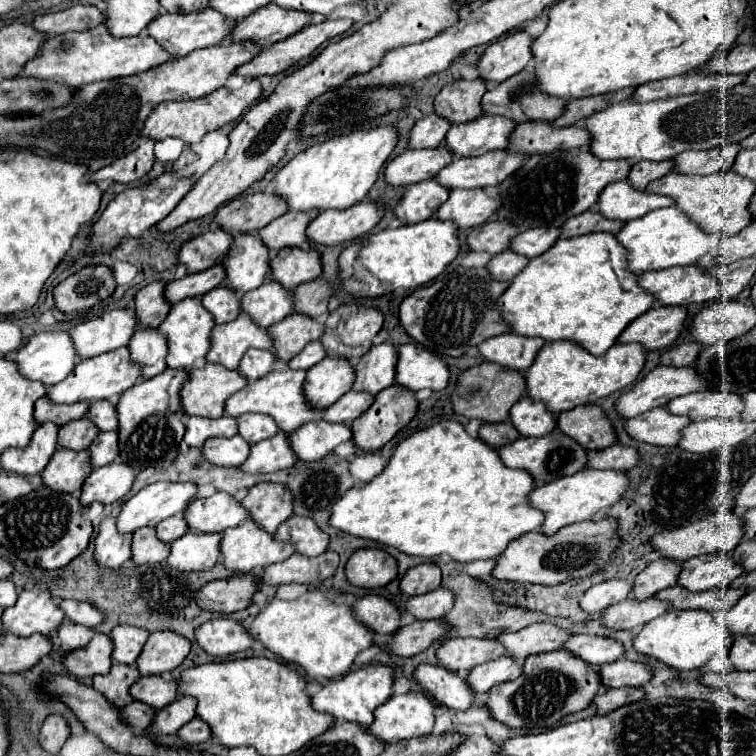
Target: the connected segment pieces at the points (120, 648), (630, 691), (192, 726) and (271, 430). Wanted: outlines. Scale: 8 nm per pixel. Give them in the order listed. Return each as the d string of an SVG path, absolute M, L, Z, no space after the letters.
M115 626L111 632L115 646L113 660L121 664L133 664L139 658L149 634L149 630L141 630L137 626Z
M629 686L629 688L609 688L607 692L599 694L593 702L597 704L599 708L599 714L607 714L611 710L617 710L621 708L623 704L629 704L629 702L637 702L645 698L645 692L641 688L635 688L635 686Z
M193 718L191 722L187 722L177 734L185 744L203 744L213 736L209 724L201 722L201 718Z
M243 414L243 416L239 416L239 434L249 444L257 444L265 438L275 436L277 432L279 432L277 424L267 414Z

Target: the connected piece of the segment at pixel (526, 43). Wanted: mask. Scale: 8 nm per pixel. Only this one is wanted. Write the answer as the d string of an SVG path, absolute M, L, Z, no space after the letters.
M523 30L493 42L477 64L479 76L487 82L503 82L513 74L521 72L533 58L531 44L533 36Z

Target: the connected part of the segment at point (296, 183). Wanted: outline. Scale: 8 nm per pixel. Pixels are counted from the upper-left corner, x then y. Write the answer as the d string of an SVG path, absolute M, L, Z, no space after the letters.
M377 126L369 130L353 130L349 134L333 136L327 142L315 144L293 160L289 160L277 174L275 174L275 194L287 198L289 210L345 210L361 200L365 200L371 186L377 182L379 172L391 152L397 146L399 132L395 126Z

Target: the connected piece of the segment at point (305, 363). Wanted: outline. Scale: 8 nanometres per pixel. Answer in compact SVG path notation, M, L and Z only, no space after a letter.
M315 340L315 342L309 342L297 356L293 356L289 360L289 368L293 368L293 370L309 370L317 362L321 362L325 356L327 354L325 354L325 348L321 346L321 340Z

